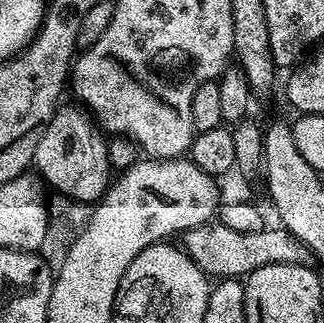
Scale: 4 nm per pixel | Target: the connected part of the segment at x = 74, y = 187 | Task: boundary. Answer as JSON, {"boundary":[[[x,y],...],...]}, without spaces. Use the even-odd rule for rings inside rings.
{"boundary":[[[82,108],[79,109],[56,109],[50,123],[43,128],[43,134],[39,137],[33,169],[61,196],[68,197],[68,202],[95,203],[107,192],[108,184],[112,180],[111,157],[107,154],[107,145],[103,142],[105,137],[98,124]]]}

